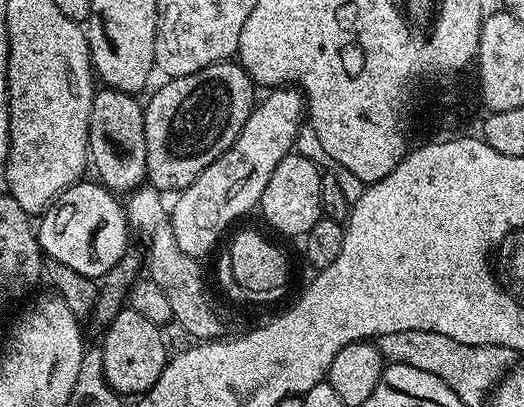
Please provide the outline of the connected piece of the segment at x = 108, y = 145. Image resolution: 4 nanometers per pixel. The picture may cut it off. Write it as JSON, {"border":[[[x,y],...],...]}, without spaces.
{"border":[[[101,87],[93,95],[90,122],[88,123],[88,158],[91,167],[96,167],[99,183],[113,194],[131,194],[145,183],[146,170],[146,132],[144,130],[144,104],[133,93]]]}

